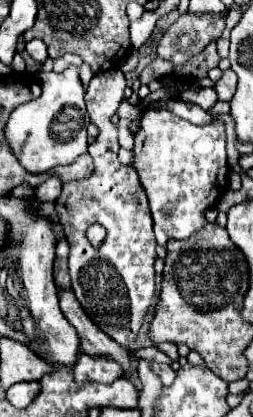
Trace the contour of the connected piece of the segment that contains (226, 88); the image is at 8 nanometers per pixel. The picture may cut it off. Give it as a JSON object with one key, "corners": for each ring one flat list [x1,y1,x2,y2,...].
{"corners":[[225,70,223,72,223,76,215,82,215,92,217,92,217,96,219,96,219,100,231,100,233,98,233,94,235,94,235,84,237,84,237,76,235,76,235,72,233,70]]}

